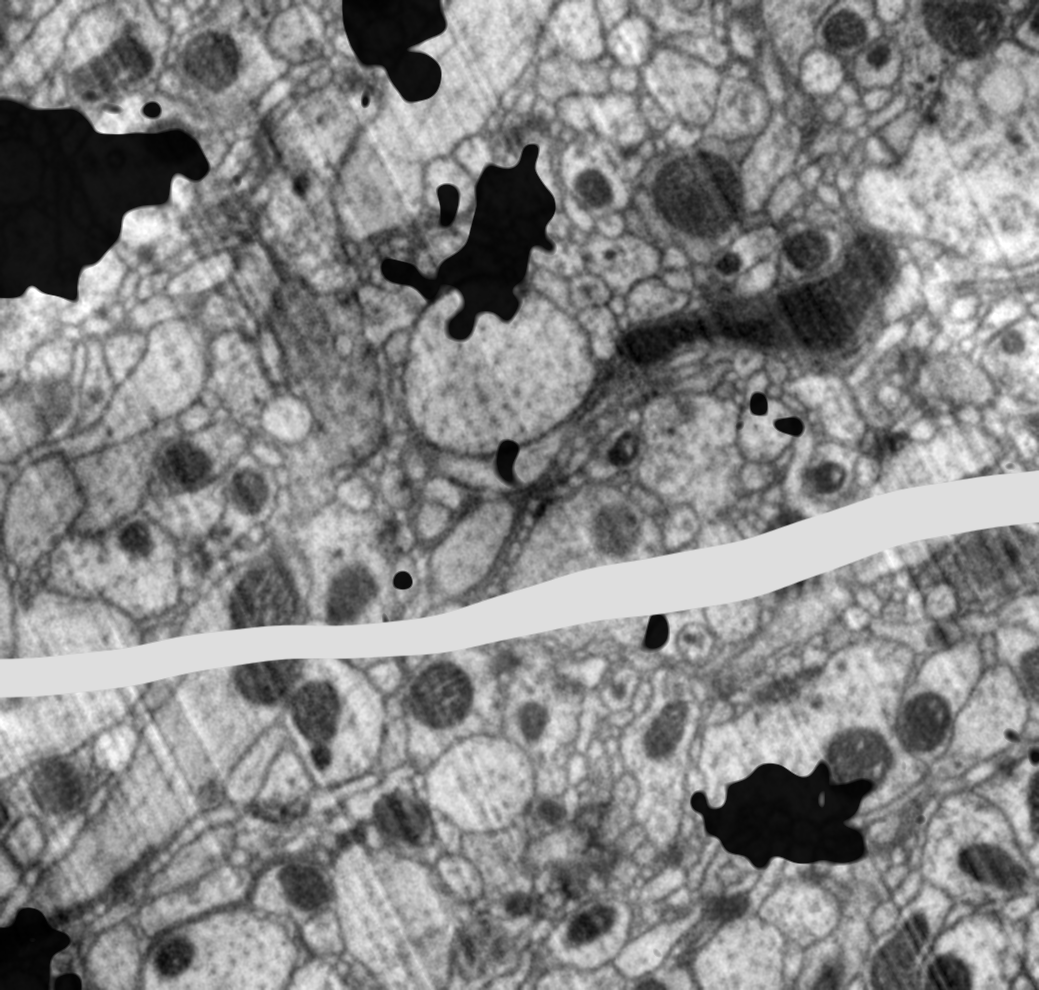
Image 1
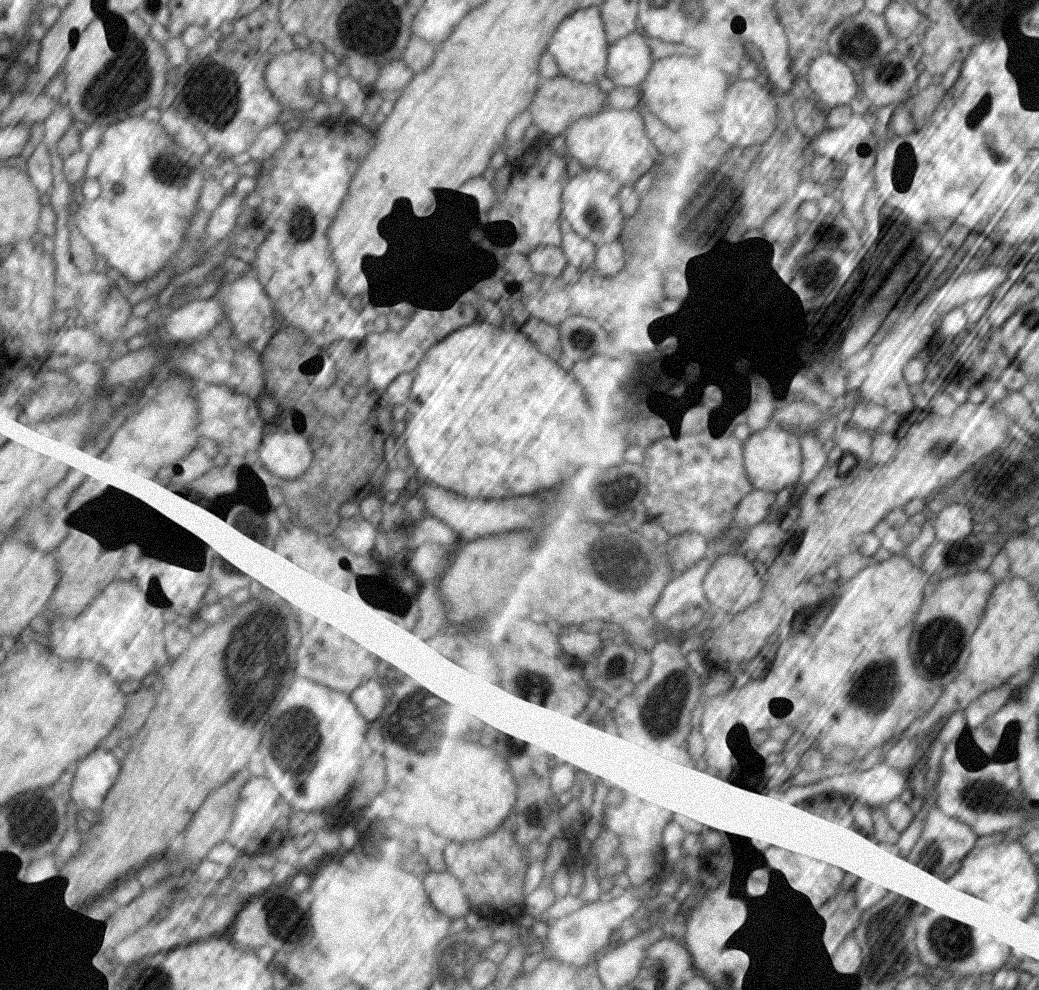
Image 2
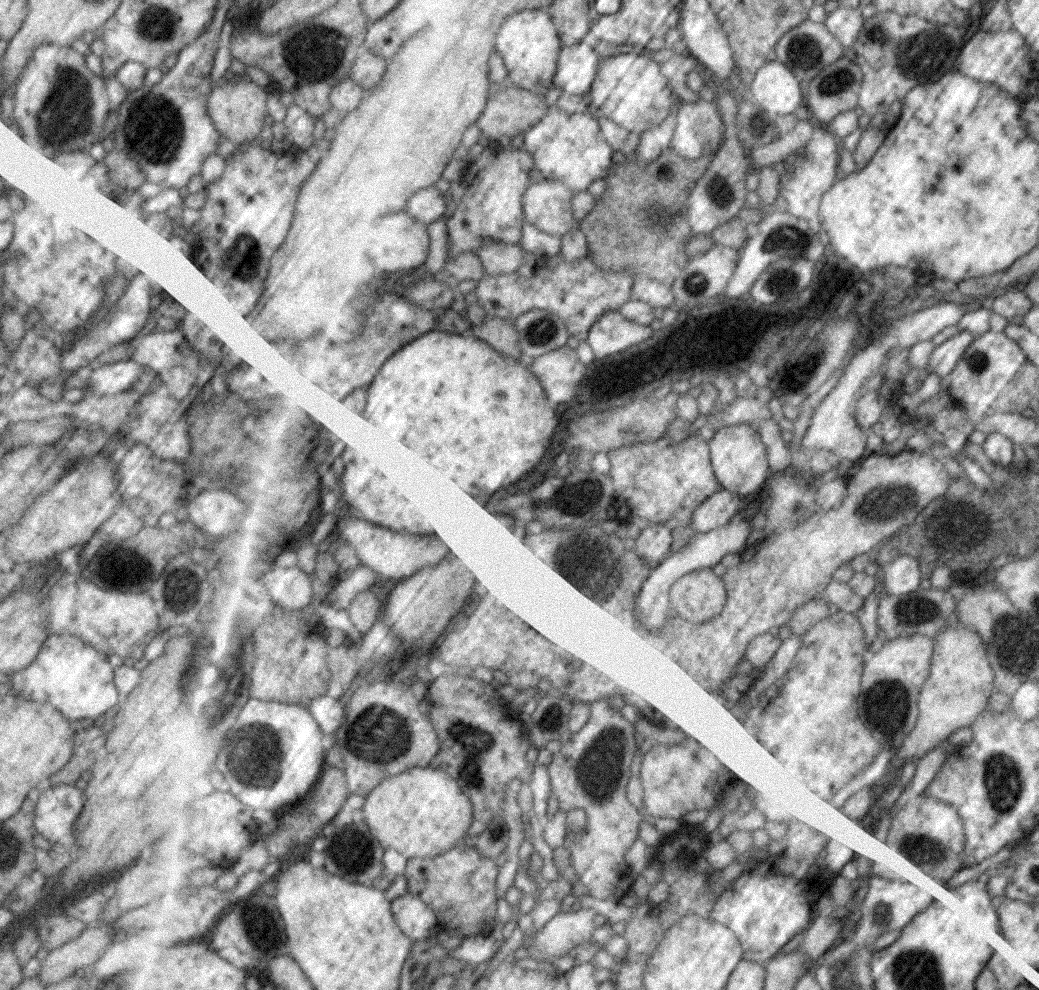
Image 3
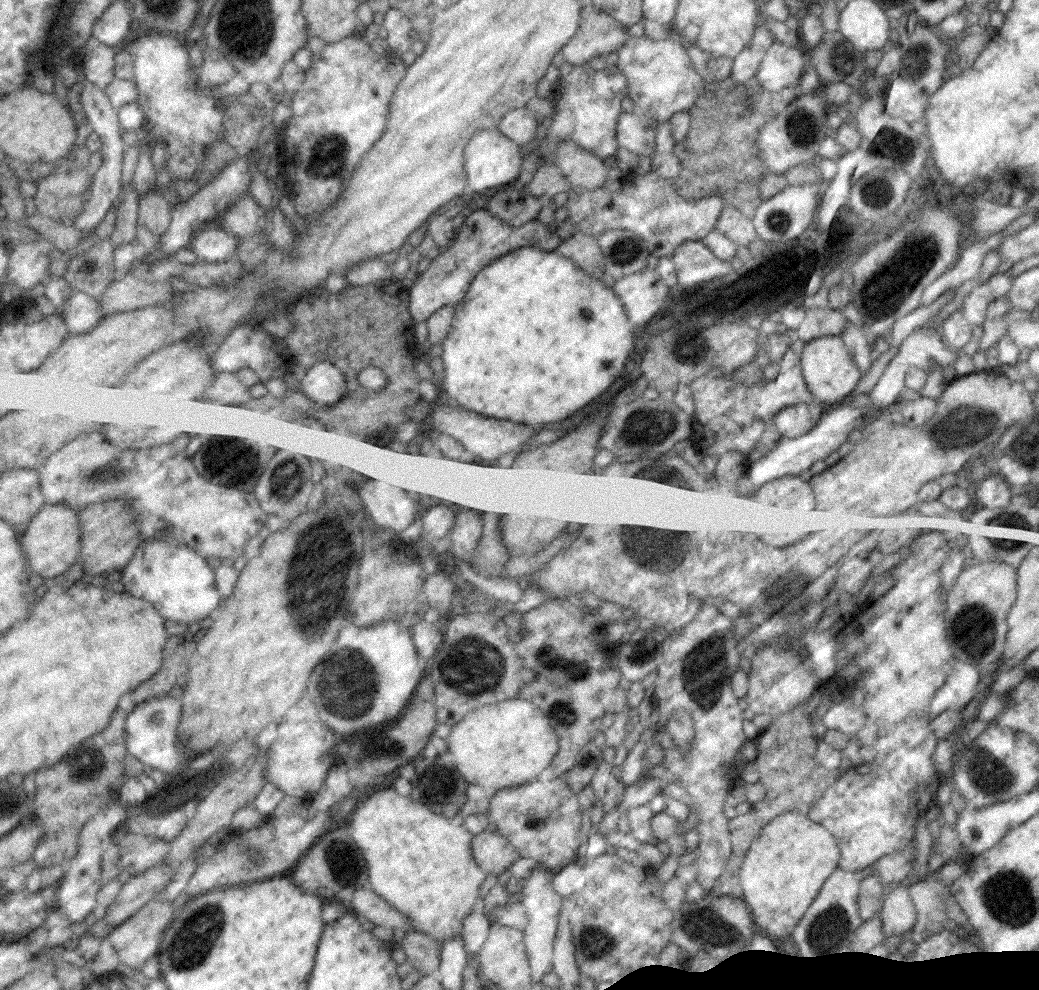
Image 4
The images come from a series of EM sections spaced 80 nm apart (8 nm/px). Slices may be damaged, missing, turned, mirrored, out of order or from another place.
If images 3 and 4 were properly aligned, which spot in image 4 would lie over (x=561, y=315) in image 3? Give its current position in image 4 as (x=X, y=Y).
(x=648, y=235)

